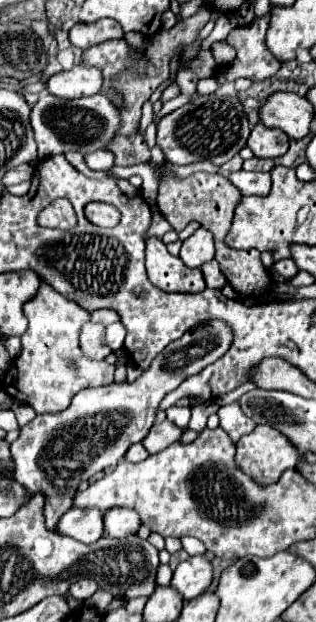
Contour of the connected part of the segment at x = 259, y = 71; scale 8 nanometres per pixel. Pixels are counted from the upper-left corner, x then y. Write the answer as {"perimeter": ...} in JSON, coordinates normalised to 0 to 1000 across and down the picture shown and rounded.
{"perimeter":[[[854,26],[810,29],[797,39],[741,45],[722,58],[722,71],[753,84],[747,96],[703,109],[690,122],[690,135],[741,132],[747,125],[791,125],[791,129],[835,129],[880,116],[886,100],[842,80],[835,55],[848,48]]]}

